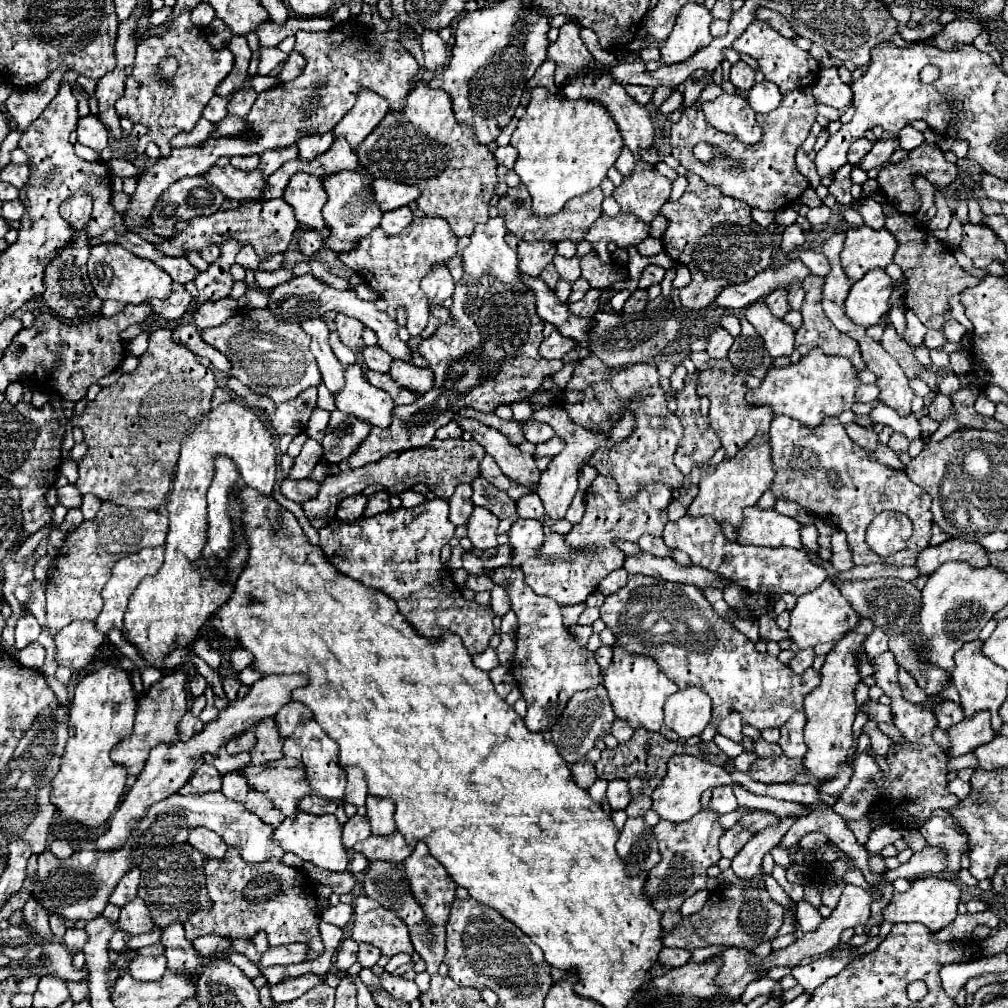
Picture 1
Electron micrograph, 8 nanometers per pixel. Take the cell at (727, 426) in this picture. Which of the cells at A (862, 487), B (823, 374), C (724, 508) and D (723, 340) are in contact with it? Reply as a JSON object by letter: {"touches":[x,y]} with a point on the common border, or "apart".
{"A":{"touches":[769,425]},"B":{"touches":[757,405]},"C":{"touches":[744,446]},"D":{"touches":[720,358]}}

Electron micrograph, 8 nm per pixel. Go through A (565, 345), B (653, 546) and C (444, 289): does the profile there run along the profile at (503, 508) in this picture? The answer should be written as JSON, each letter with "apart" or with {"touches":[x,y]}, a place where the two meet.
{"A":"apart","B":"apart","C":"apart"}

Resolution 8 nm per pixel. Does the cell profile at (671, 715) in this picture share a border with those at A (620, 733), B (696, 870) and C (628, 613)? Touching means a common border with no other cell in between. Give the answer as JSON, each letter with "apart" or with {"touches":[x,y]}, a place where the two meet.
{"A":"apart","B":"apart","C":{"touches":[707,696]}}

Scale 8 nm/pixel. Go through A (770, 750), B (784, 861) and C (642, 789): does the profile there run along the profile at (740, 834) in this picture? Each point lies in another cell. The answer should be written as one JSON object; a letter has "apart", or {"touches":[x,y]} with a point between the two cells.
{"A":"apart","B":"apart","C":"apart"}

